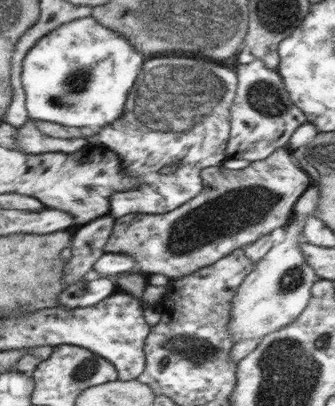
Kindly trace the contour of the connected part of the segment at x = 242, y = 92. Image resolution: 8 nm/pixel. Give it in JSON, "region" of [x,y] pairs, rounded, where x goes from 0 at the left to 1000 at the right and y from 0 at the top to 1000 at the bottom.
{"region":[[[761,145],[740,158],[707,158],[710,232],[687,266],[687,337],[675,377],[684,389],[746,399],[800,392],[839,360],[851,360],[869,330],[910,300],[913,278],[884,259],[827,170]]]}

